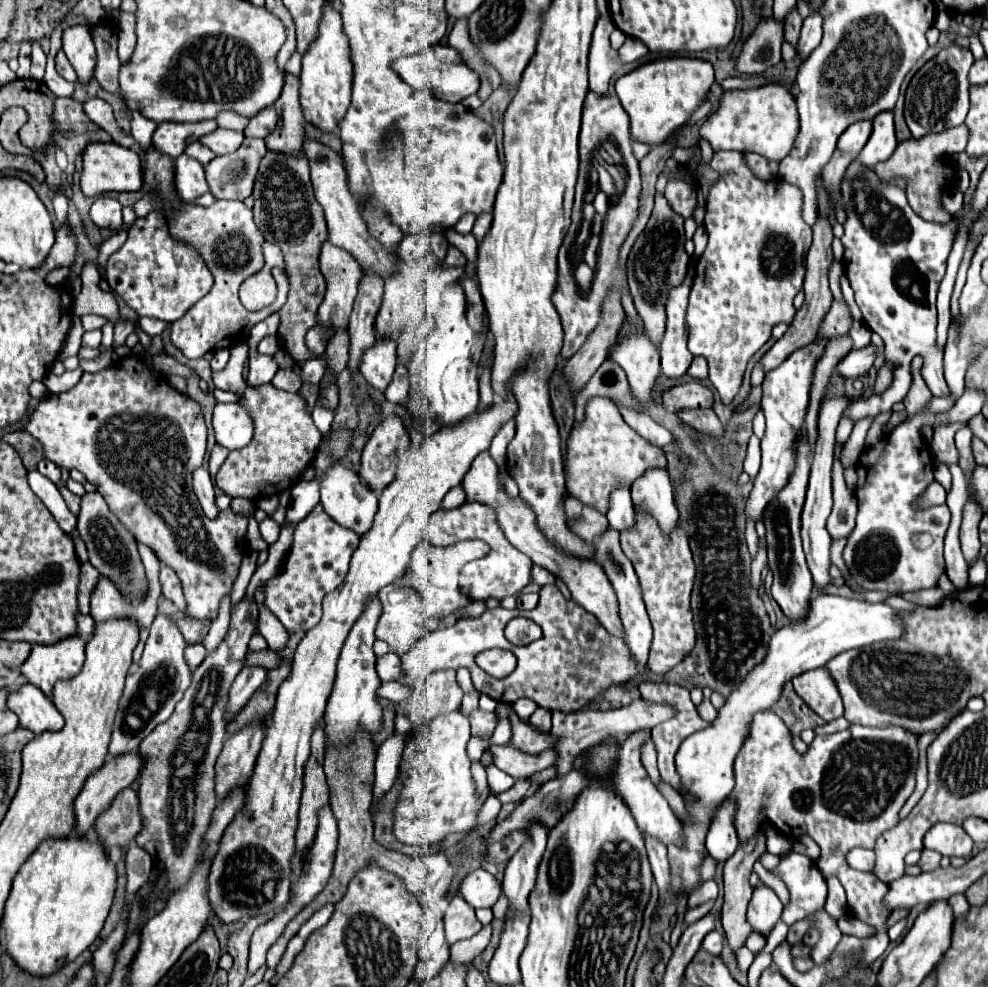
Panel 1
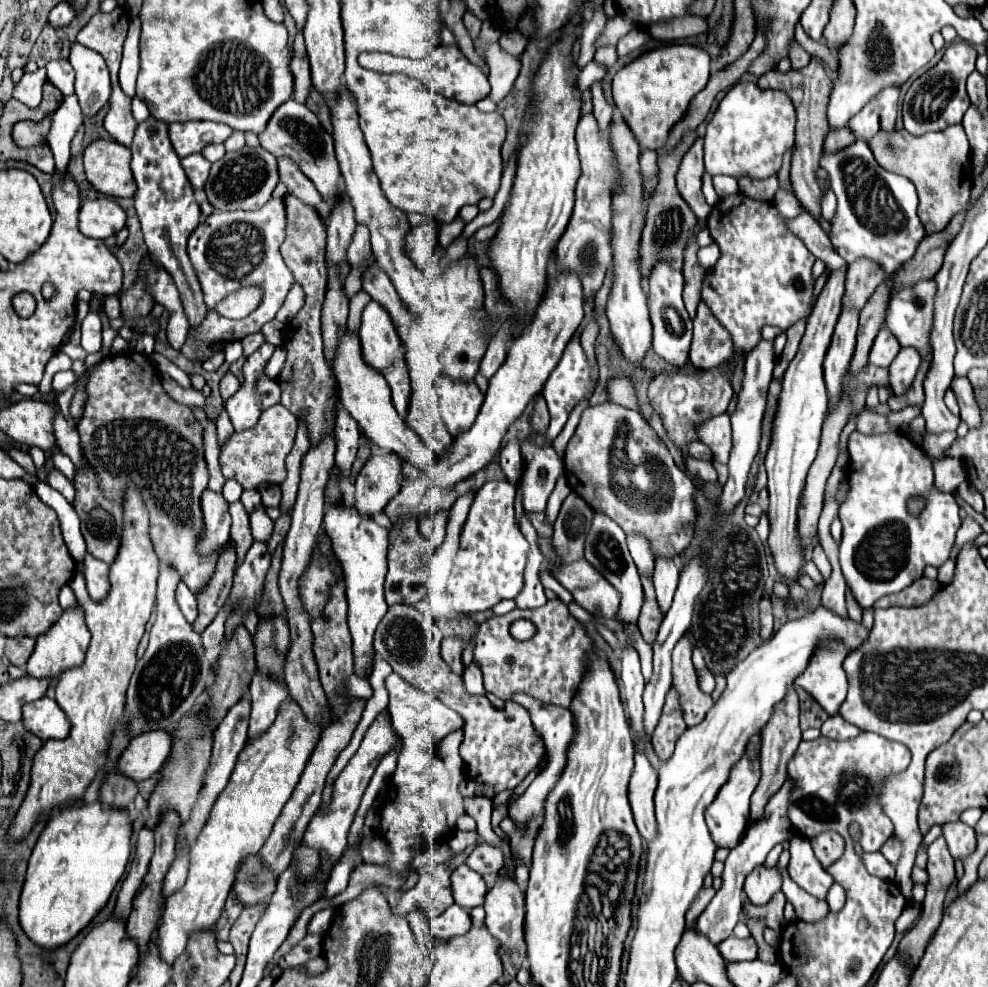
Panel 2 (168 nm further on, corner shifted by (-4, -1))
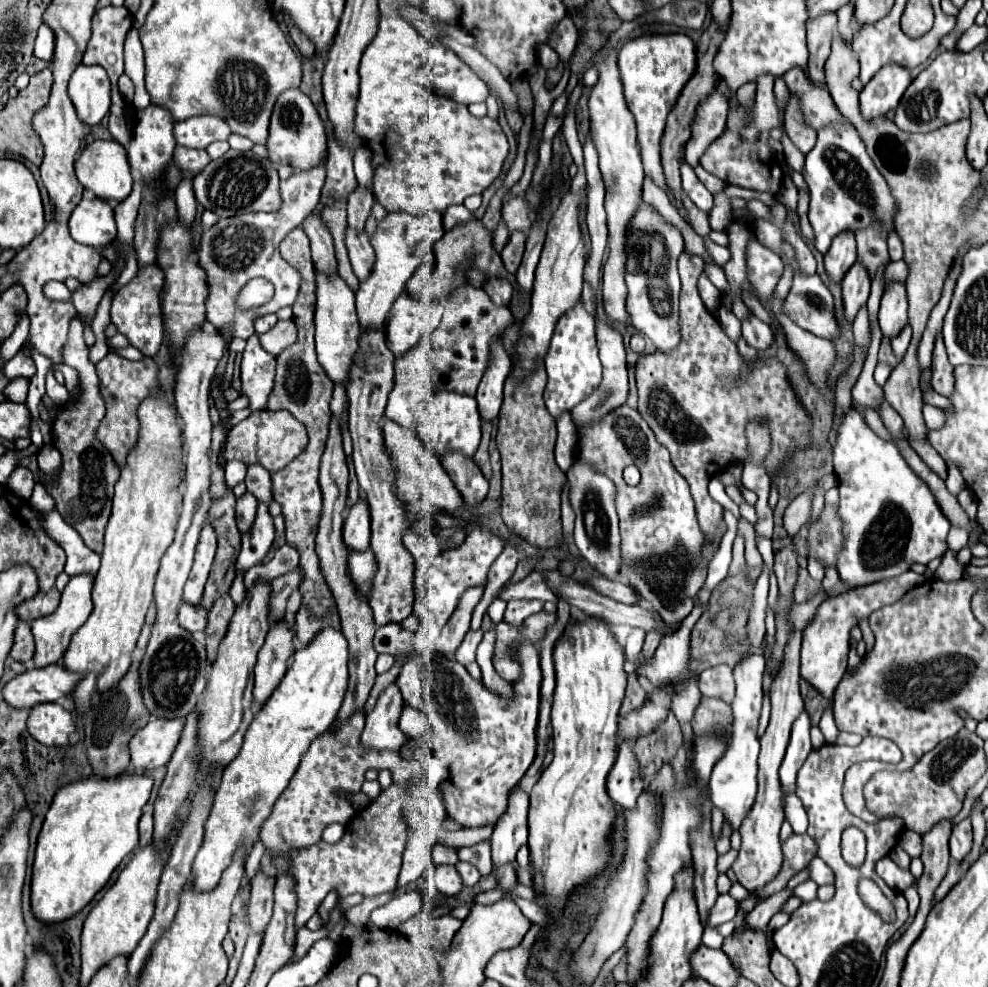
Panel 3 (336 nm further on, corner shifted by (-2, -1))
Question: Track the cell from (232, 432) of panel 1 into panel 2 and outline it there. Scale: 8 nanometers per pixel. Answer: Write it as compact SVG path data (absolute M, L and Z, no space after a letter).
M263 343L253 355L247 357L247 361L243 365L243 377L245 377L245 381L241 383L239 391L225 403L225 409L227 409L229 417L231 417L231 423L233 423L235 431L245 431L245 429L255 427L257 421L259 421L259 417L261 417L261 413L265 409L269 409L271 405L277 405L279 399L281 399L281 389L279 389L277 381L265 375L265 365L271 359L273 351L275 351L275 345Z

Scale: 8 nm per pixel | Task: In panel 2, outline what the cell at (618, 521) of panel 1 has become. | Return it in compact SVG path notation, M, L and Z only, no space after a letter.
M629 535L627 543L629 543L631 557L633 557L635 565L637 565L637 571L643 571L645 577L651 577L655 561L653 561L653 555L649 551L649 541L645 537L641 537L641 535Z

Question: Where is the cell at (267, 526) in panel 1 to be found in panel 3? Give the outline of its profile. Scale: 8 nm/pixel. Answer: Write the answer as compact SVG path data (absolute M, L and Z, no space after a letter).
M245 493L241 499L237 499L235 515L237 515L237 527L241 533L249 533L253 527L253 521L257 517L257 499L251 493Z

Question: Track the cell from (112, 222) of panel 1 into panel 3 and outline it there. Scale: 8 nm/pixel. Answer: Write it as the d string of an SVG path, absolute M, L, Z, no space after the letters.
M99 197L83 199L69 219L69 231L77 243L97 249L109 245L117 235L113 209Z

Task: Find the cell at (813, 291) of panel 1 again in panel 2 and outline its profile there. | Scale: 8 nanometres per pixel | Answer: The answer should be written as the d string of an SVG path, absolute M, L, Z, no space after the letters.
M813 57L807 67L801 71L789 71L789 73L779 73L777 69L765 73L757 81L759 89L781 89L787 93L795 105L797 111L797 127L795 127L795 145L799 151L791 157L791 181L793 181L793 191L801 205L813 215L819 217L819 199L823 191L819 189L819 183L815 179L815 169L819 169L819 157L823 153L823 141L829 131L827 127L827 99L831 95L831 75L823 67L823 61L819 57Z

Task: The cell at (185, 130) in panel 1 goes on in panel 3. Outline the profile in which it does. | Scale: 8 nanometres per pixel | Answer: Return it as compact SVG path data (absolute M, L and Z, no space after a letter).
M197 115L193 119L177 121L173 135L177 145L181 147L205 149L209 143L227 141L227 137L231 135L231 129L223 119L217 119L213 115Z

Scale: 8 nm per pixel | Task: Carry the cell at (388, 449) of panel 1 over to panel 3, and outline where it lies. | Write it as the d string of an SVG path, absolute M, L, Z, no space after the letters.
M359 499L353 507L349 507L349 515L343 525L343 541L347 547L369 547L371 537L371 511L367 499Z

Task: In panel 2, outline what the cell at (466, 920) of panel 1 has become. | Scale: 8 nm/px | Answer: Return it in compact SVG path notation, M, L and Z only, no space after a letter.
M451 905L445 913L431 919L429 925L431 925L431 933L441 941L453 939L457 935L465 935L473 927L469 911L459 905Z

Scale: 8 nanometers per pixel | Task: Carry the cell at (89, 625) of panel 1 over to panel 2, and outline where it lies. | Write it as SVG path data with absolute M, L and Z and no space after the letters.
M69 585L62 587L59 593L59 603L63 609L74 607L76 605L76 597Z

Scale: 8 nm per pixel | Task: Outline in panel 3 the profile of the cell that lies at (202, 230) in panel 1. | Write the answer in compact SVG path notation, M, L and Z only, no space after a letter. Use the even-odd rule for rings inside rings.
M325 165L315 167L313 171L293 173L287 181L281 181L281 207L271 213L241 213L227 219L219 219L211 229L201 233L199 239L199 267L207 273L209 295L205 299L205 317L221 333L231 333L231 337L249 339L255 333L253 321L267 313L277 313L281 307L293 305L299 293L301 275L281 257L279 243L285 235L299 227L301 221L317 207L321 187L325 181ZM253 277L265 277L275 285L273 299L257 309L237 311L235 295L237 291Z

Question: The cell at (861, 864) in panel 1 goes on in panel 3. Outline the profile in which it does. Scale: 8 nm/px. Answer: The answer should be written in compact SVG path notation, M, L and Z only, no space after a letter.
M883 857L875 863L875 871L877 875L895 891L905 891L905 887L913 885L913 875L911 871L903 871L901 867L897 867L897 863L893 863L889 857Z

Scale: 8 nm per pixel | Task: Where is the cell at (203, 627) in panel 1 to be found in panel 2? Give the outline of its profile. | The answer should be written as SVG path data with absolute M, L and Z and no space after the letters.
M231 541L217 559L217 567L215 567L215 575L211 575L211 583L207 583L203 593L197 595L199 617L193 623L195 631L203 631L215 619L215 615L225 605L225 601L229 599L235 563L237 563L237 553L235 553L235 543Z

